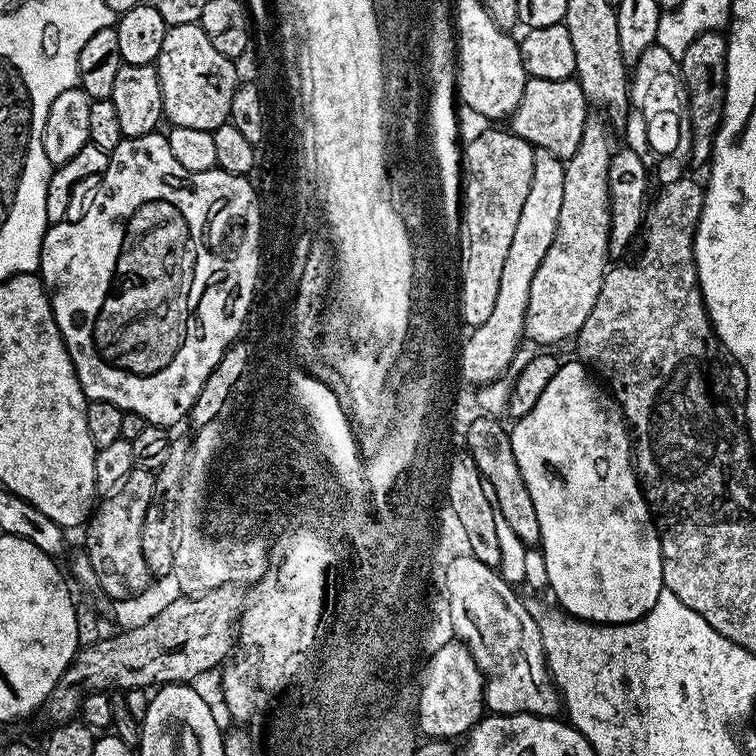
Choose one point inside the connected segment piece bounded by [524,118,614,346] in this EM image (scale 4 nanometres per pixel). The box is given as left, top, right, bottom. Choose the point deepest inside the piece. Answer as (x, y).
(565, 287)

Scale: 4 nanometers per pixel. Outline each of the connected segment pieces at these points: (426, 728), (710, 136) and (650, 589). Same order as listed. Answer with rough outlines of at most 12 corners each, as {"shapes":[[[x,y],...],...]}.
{"shapes":[[[445,642],[418,680],[426,738],[463,737],[485,715],[484,676]],[[723,31],[686,46],[681,78],[690,97],[690,160],[709,163],[726,90]],[[565,359],[511,425],[548,588],[641,620],[664,559],[619,404]]]}

